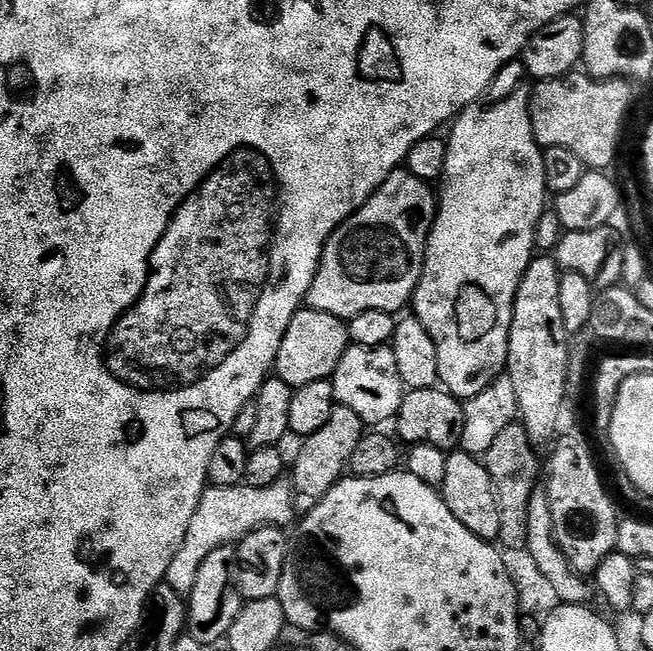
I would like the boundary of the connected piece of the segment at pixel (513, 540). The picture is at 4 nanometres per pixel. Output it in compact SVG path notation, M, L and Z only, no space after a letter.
M517 422L506 426L502 434L498 434L494 446L486 450L482 462L494 482L496 491L496 501L498 502L498 518L501 524L499 543L505 549L523 549L528 542L526 534L526 514L530 506L530 498L537 492L538 484L536 479L542 476L542 460L536 457L537 449L534 447L532 439L526 434L523 424Z

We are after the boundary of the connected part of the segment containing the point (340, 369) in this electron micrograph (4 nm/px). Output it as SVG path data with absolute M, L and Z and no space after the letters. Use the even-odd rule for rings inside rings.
M352 344L346 354L342 354L342 362L338 362L331 381L337 405L354 410L366 426L384 426L387 420L388 423L395 421L396 411L404 401L406 389L402 374L398 374L398 362L394 362L391 346L371 348Z

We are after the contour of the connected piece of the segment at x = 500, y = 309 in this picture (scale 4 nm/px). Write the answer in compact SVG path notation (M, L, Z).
M523 63L507 64L482 98L463 108L451 121L452 133L446 136L448 149L444 174L438 184L436 221L428 235L424 269L410 304L414 315L426 326L426 334L434 338L440 384L461 402L482 394L507 369L514 298L522 274L526 274L534 259L538 218L546 211L544 199L550 196L546 169L542 167L544 154L536 143L530 122L528 101L532 89Z

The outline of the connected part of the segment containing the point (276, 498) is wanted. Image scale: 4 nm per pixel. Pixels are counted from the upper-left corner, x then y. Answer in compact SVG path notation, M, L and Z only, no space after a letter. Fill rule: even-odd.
M287 479L274 482L274 486L261 488L247 486L205 488L198 502L198 510L194 510L194 518L190 518L190 530L186 530L182 550L174 554L174 562L170 562L170 570L166 570L164 583L179 596L187 598L194 590L194 578L198 578L198 566L202 566L202 562L206 562L206 558L210 558L214 550L235 546L240 543L243 536L259 528L279 528L288 526L288 523L291 525L292 516L296 515L296 507L292 505L292 485Z

